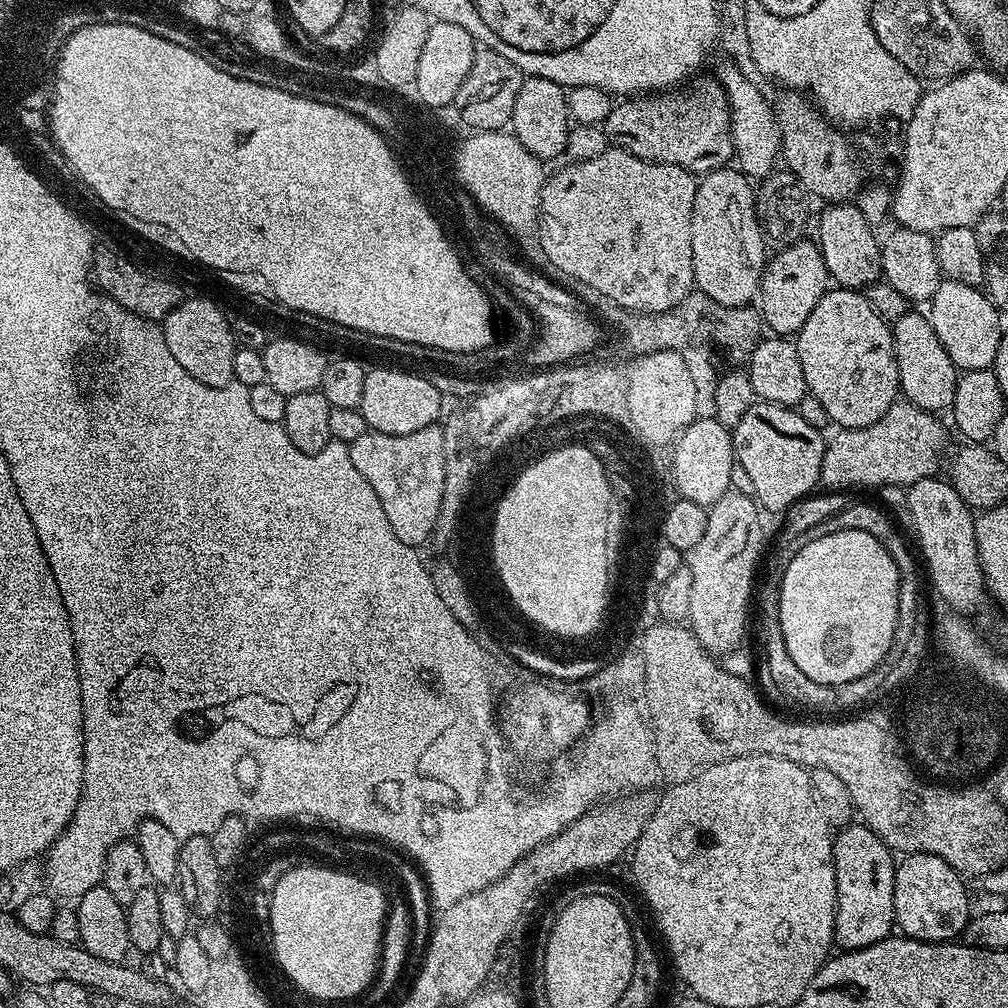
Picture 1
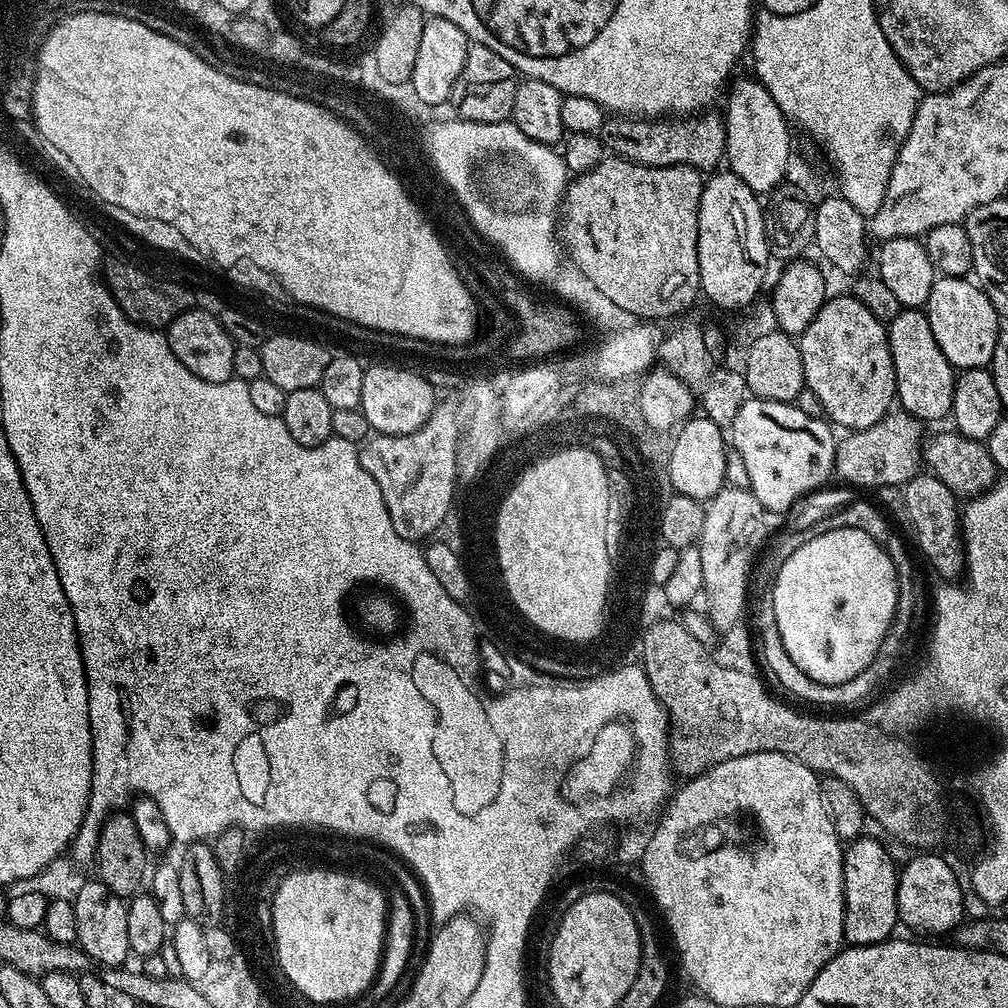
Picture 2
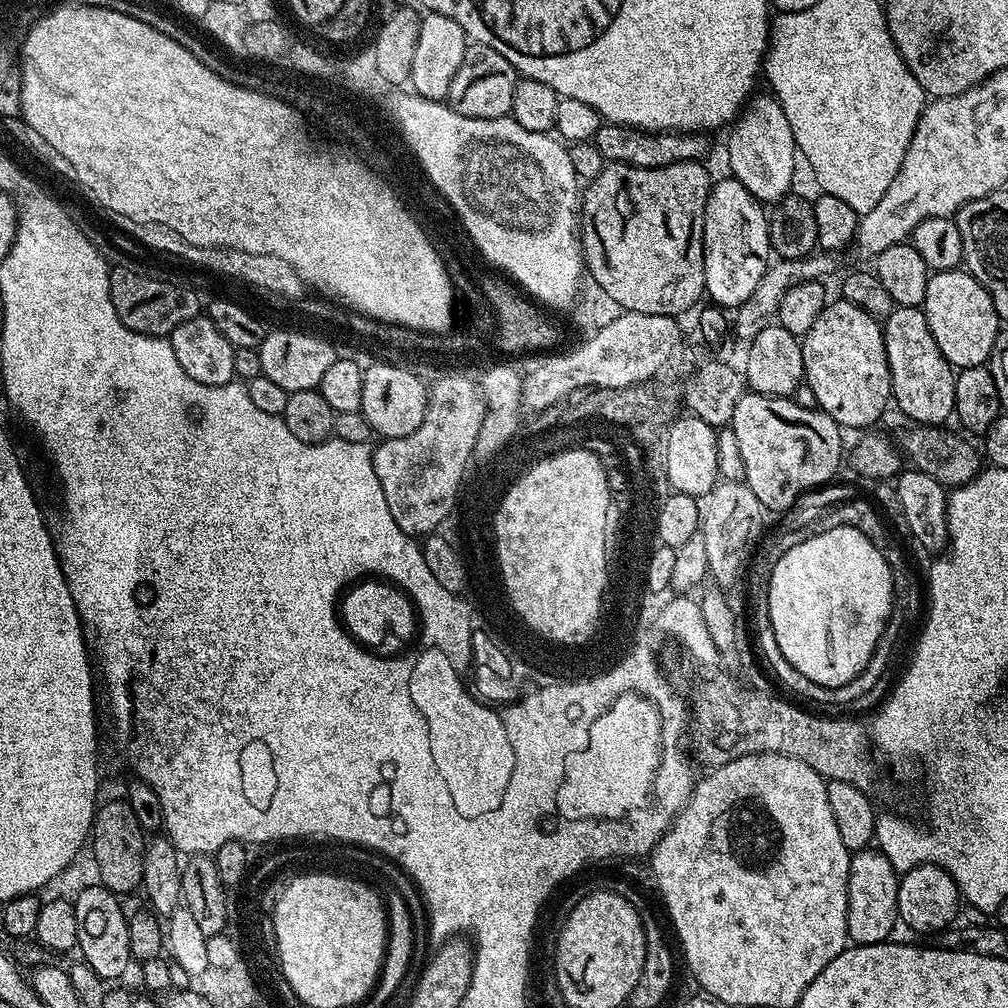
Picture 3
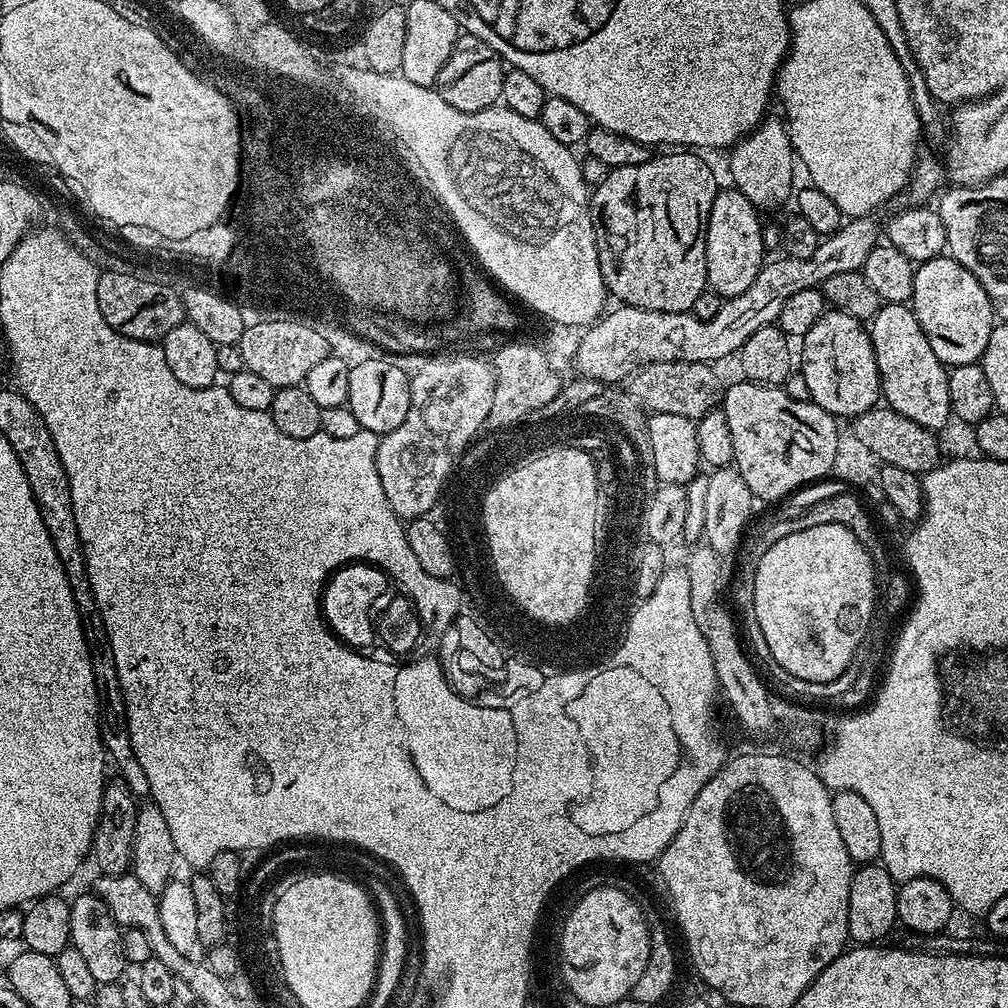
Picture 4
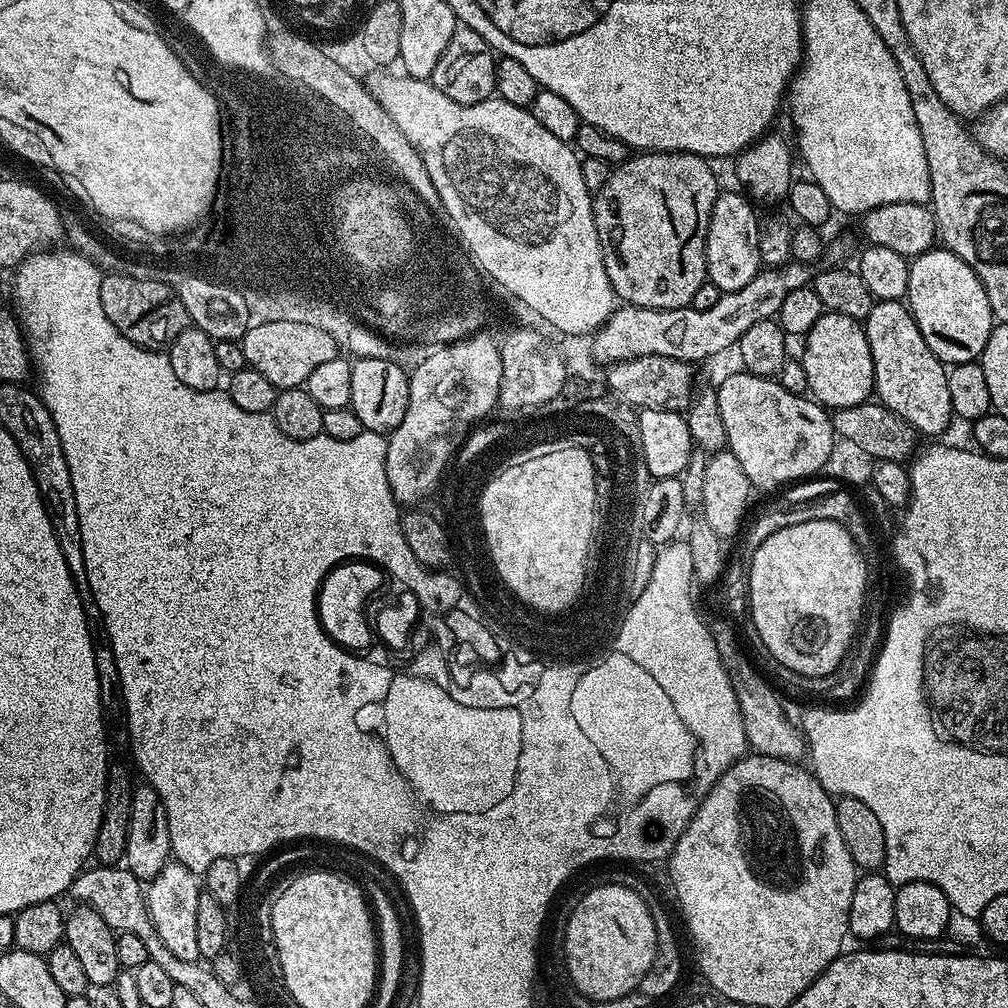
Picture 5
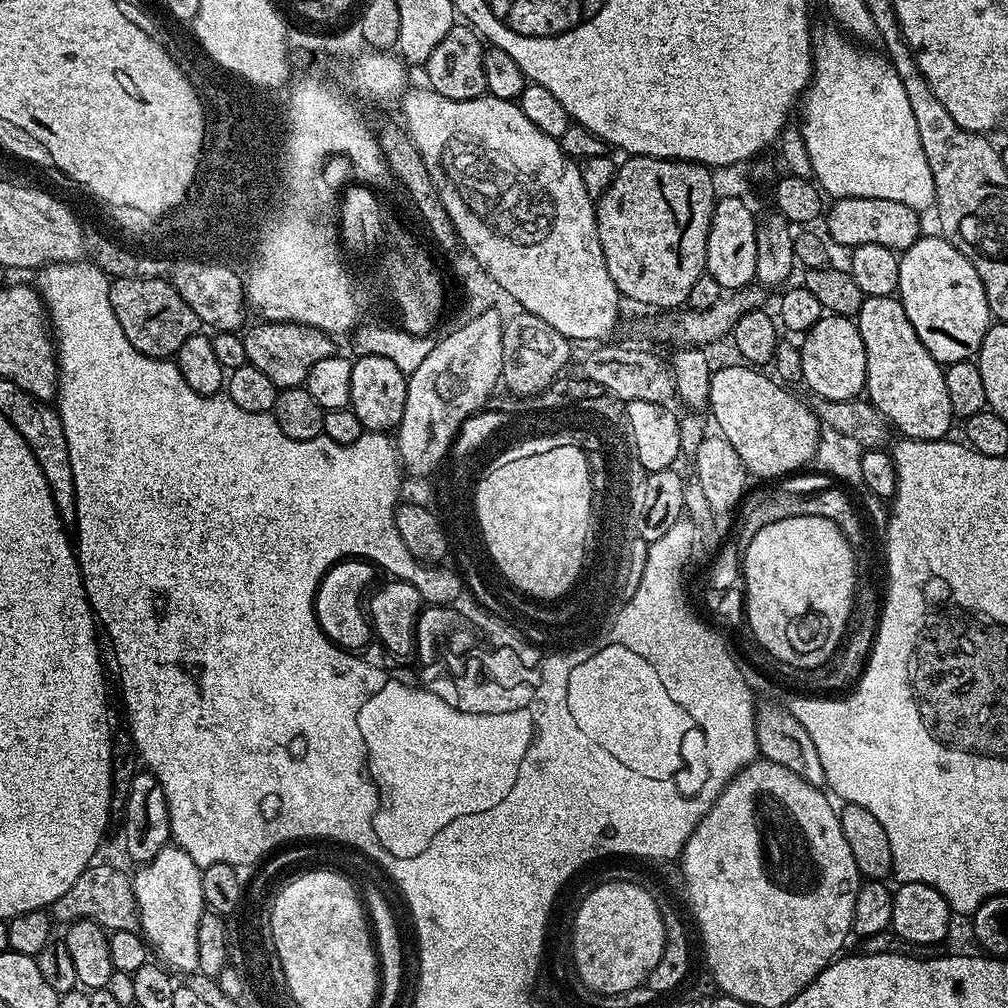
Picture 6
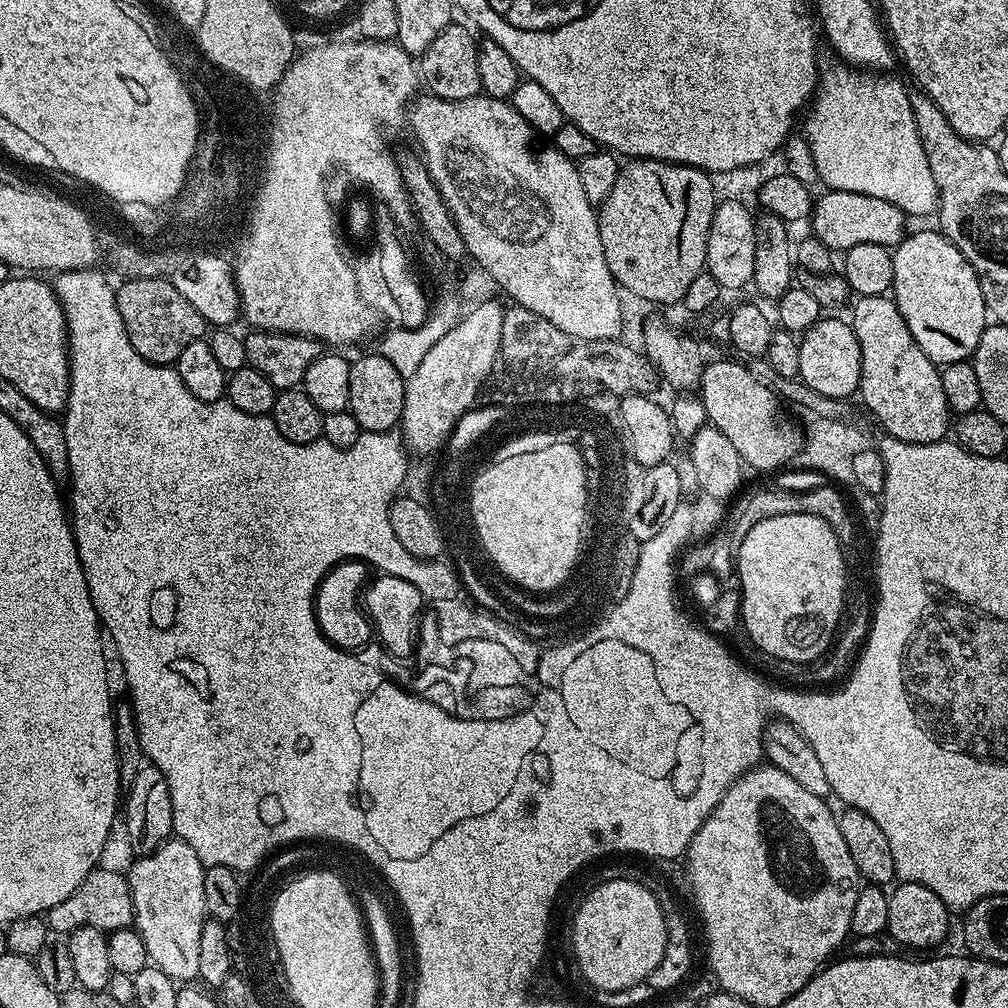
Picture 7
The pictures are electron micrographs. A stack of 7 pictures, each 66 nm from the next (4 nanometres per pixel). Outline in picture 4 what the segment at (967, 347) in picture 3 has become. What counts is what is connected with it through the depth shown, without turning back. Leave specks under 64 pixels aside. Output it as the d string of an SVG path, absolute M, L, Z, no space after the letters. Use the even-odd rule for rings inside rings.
M948 254L921 263L915 273L910 307L930 342L930 350L945 366L977 363L994 327L992 299L984 287L972 272Z

